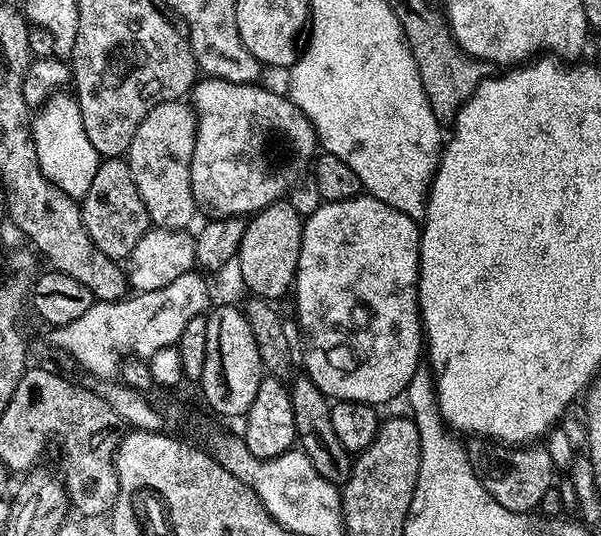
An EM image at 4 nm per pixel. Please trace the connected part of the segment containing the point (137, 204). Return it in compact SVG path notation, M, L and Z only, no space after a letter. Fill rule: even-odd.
M123 157L100 160L97 175L93 175L93 183L89 183L89 191L81 199L81 208L89 239L117 262L130 258L133 247L137 247L152 228L145 203L141 203L141 195L137 195L137 183L133 183L133 175Z

